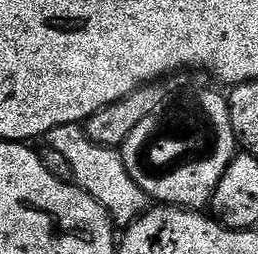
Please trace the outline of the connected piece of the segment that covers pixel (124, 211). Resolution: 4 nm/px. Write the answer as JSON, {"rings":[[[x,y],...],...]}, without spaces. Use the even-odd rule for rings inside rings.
{"rings":[[[63,125],[44,136],[45,148],[54,150],[70,164],[73,182],[108,213],[113,224],[120,229],[128,228],[140,215],[147,212],[149,200],[145,193],[130,179],[124,160],[115,149],[102,148],[85,135],[83,126]]]}

